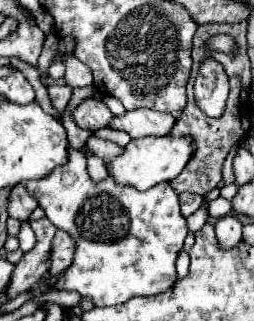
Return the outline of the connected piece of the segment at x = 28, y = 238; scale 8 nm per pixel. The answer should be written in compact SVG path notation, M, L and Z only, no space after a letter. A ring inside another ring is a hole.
M23 222L21 232L19 232L19 242L21 242L21 250L23 250L23 252L33 250L33 246L35 246L35 234L33 234L29 222Z

